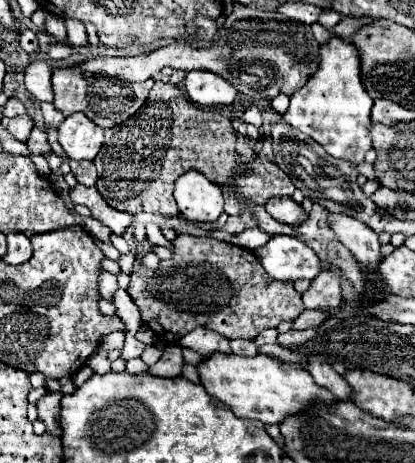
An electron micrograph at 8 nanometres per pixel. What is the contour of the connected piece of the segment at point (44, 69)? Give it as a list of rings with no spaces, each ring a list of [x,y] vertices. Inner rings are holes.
[[[33,61],[25,69],[25,87],[39,101],[53,101],[51,67],[45,61]]]

